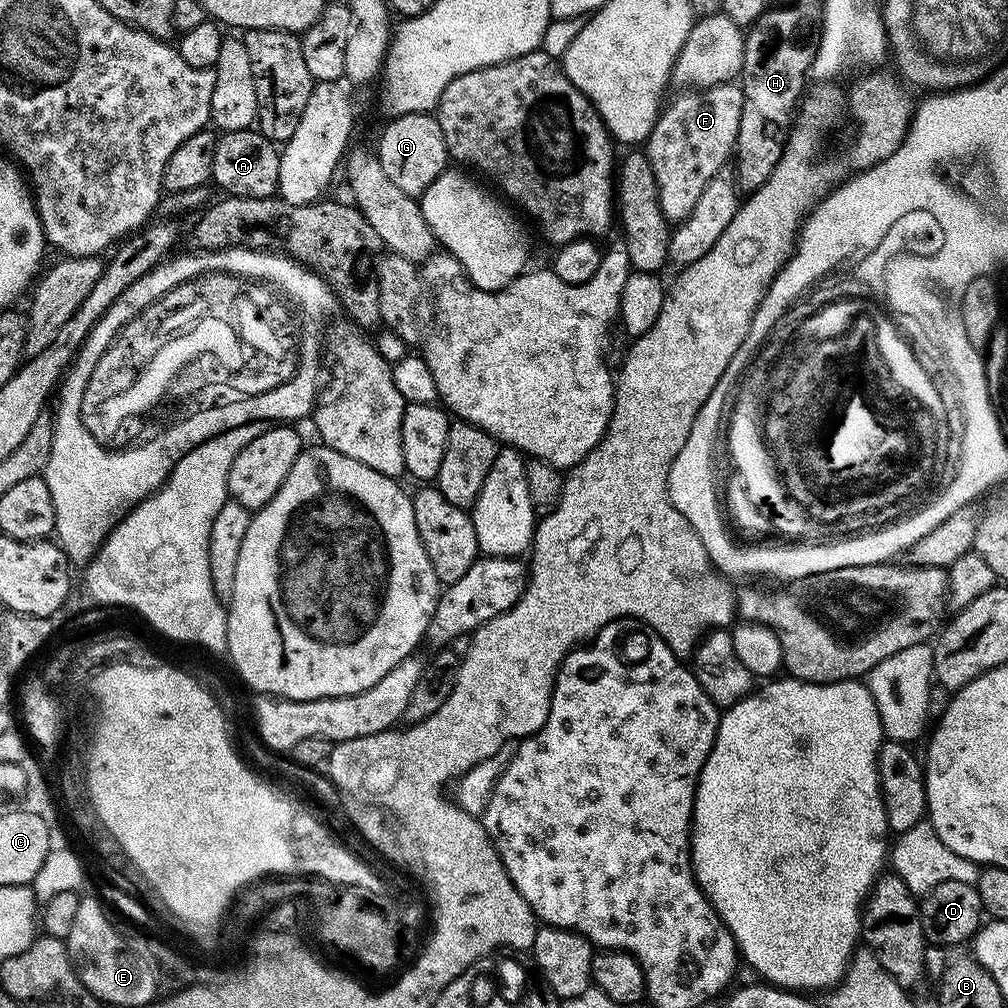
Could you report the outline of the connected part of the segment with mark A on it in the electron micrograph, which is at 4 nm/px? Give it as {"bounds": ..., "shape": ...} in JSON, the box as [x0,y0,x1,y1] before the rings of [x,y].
{"bounds":[211,127,281,198],"shape":[[[255,127],[233,132],[220,132],[214,146],[214,164],[211,183],[221,188],[221,193],[242,198],[270,198],[277,195],[279,160],[281,149],[273,141],[267,140]]]}

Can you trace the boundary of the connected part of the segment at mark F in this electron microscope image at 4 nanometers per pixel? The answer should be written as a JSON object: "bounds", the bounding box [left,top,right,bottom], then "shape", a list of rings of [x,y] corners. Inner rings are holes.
{"bounds":[646,83,744,222],"shape":[[[739,83],[688,90],[661,111],[646,141],[646,153],[659,187],[661,210],[670,222],[690,215],[702,190],[729,163],[742,122],[744,90]]]}

